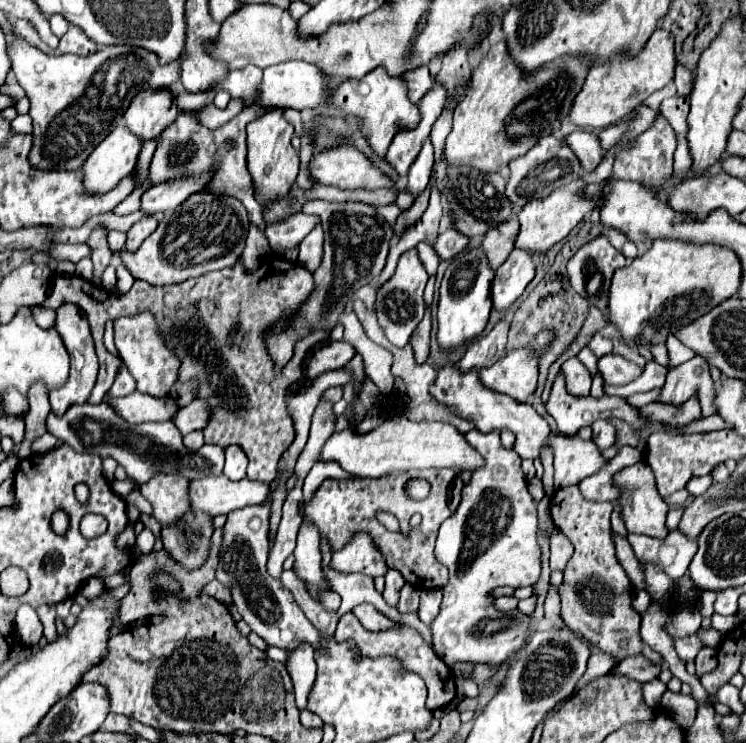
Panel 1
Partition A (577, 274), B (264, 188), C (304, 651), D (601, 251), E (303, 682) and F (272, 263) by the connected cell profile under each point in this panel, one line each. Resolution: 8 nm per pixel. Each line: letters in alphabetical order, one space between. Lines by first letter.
A D
B
C E
F

